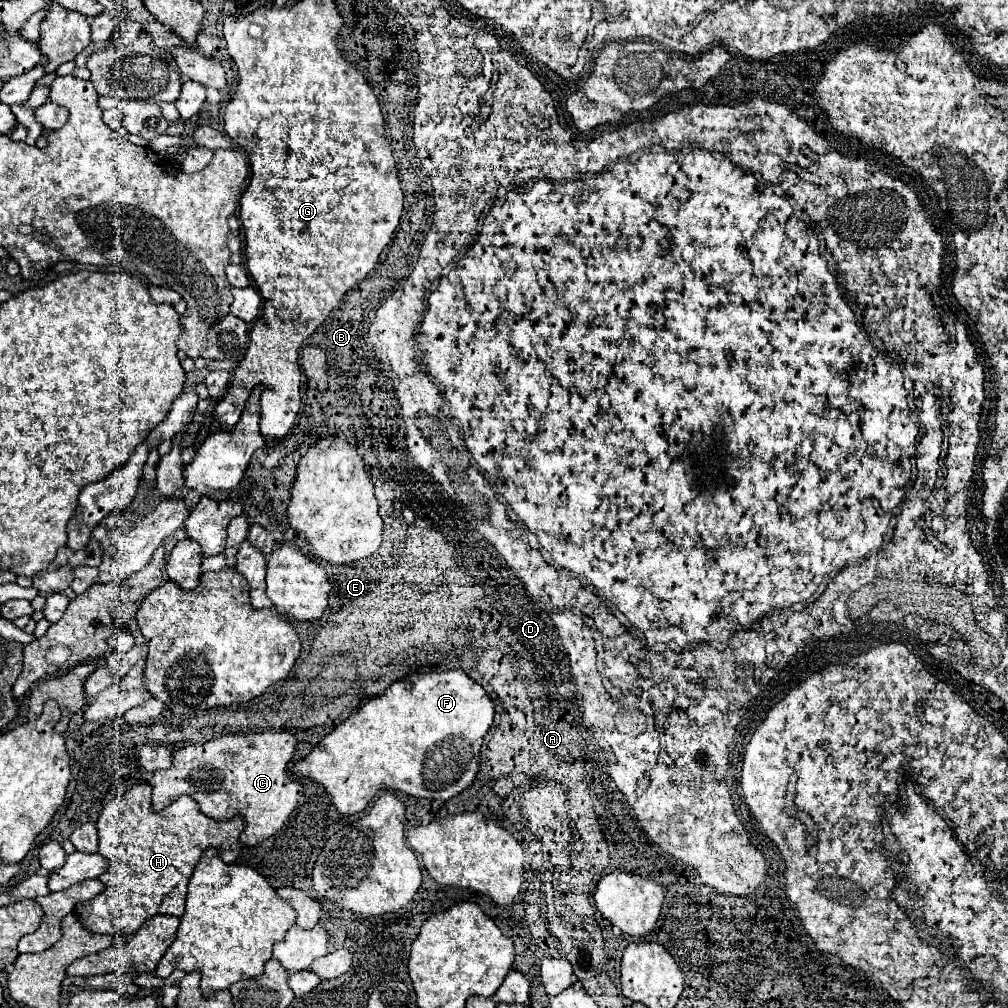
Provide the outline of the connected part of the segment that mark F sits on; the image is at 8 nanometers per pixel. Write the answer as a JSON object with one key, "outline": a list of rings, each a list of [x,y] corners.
{"outline":[[[462,670],[415,672],[409,682],[394,682],[384,694],[368,700],[358,712],[336,726],[306,758],[294,764],[294,772],[310,776],[326,788],[340,814],[358,814],[382,790],[400,790],[416,798],[450,800],[466,790],[480,766],[482,740],[494,720],[494,704],[486,690]]]}

